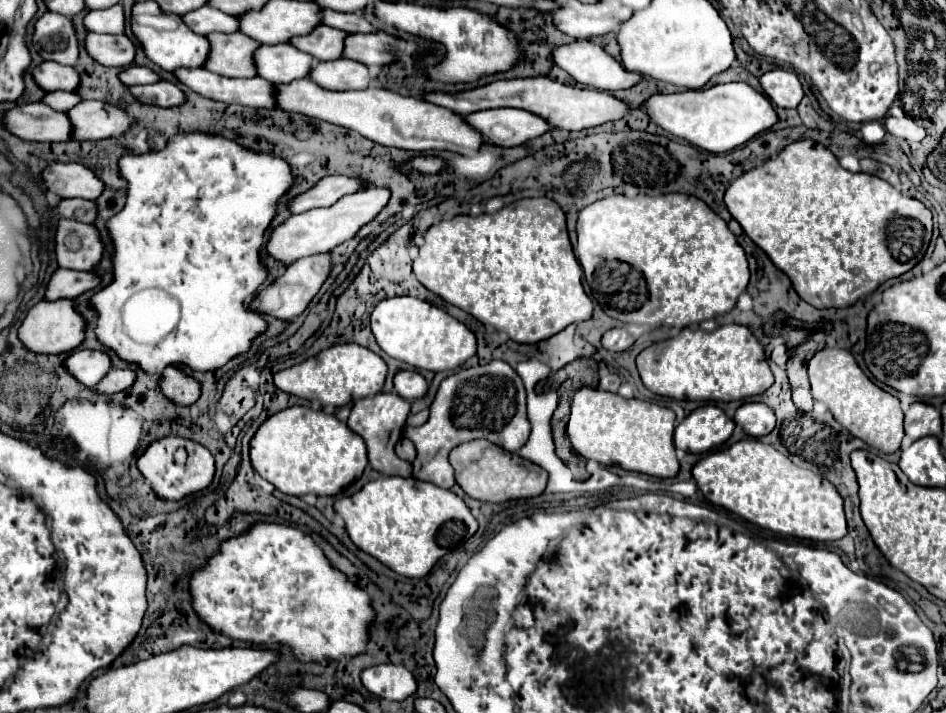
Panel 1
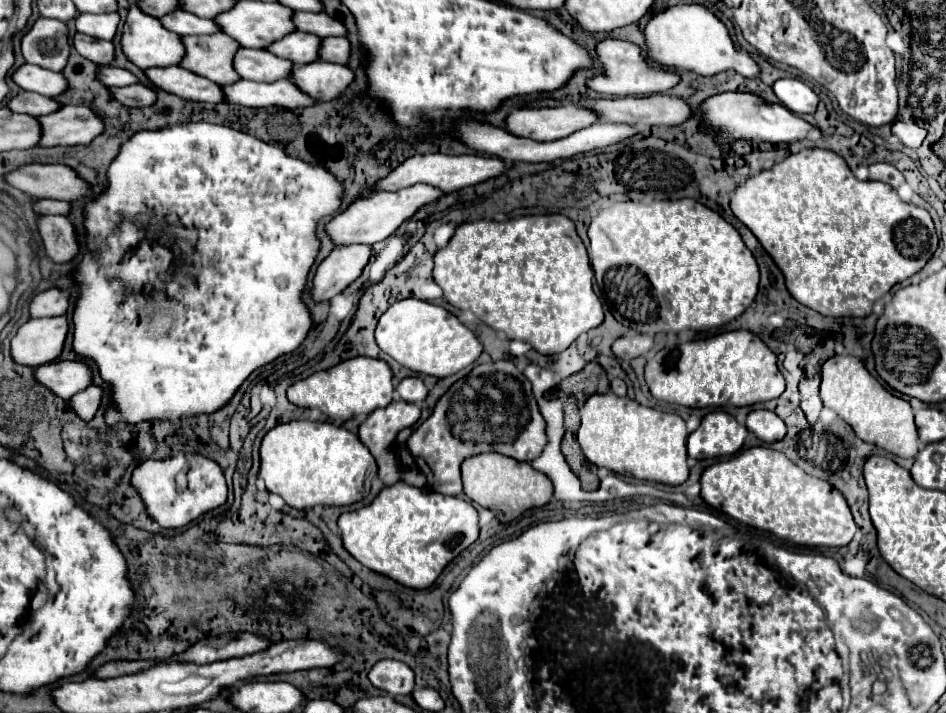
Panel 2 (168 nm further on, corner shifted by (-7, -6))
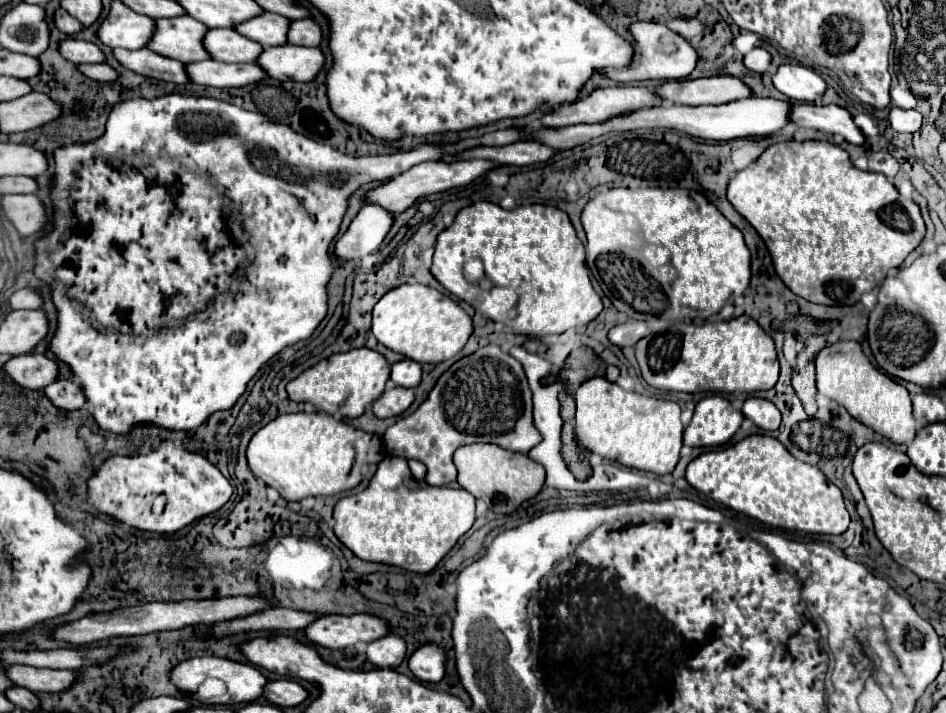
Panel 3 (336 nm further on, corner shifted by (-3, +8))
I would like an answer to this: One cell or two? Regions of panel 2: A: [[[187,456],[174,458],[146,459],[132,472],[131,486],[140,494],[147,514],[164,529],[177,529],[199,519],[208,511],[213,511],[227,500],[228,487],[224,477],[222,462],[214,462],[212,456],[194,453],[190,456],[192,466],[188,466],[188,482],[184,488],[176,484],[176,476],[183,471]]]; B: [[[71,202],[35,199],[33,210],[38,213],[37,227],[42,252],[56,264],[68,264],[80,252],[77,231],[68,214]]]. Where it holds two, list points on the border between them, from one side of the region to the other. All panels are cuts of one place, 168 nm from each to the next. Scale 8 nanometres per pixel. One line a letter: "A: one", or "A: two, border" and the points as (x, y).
A: one
B: two, border (39, 215), (60, 214), (67, 217)

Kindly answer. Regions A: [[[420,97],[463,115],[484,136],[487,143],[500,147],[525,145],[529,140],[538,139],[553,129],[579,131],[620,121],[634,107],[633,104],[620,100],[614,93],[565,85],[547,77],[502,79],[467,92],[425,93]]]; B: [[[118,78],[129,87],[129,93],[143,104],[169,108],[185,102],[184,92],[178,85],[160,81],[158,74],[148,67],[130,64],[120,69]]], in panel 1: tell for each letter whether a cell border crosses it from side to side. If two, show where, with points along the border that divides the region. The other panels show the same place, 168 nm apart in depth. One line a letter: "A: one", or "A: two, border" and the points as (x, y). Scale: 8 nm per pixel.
A: two, border (464, 116), (482, 109), (518, 107), (541, 115), (554, 128)
B: two, border (159, 81), (135, 84), (129, 87)

